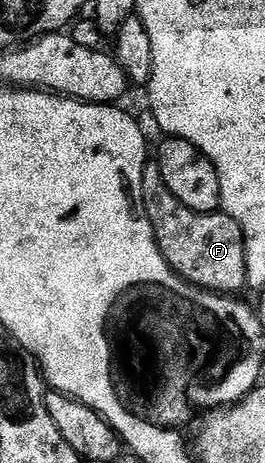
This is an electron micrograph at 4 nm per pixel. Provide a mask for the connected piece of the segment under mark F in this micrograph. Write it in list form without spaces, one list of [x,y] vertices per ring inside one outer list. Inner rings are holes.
[[[155,162],[144,165],[144,173],[140,175],[140,200],[143,215],[148,217],[148,225],[154,230],[156,249],[166,258],[166,262],[182,279],[206,292],[221,294],[237,294],[246,288],[246,246],[244,231],[234,218],[230,218],[223,210],[219,212],[199,212],[190,210],[190,206],[182,206],[174,194],[170,194],[166,182],[162,182],[162,170],[158,170]]]

